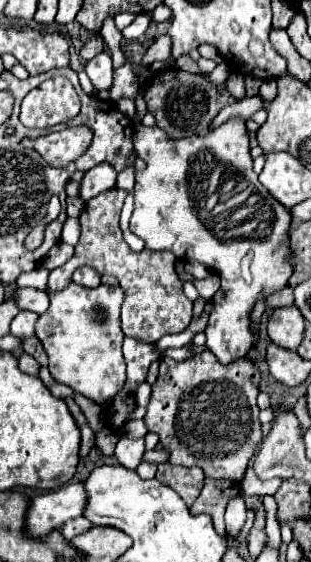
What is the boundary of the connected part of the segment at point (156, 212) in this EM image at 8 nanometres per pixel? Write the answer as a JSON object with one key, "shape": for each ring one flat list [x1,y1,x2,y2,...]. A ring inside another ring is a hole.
{"shape":[[227,120,205,136,195,134,181,140,169,140,165,132,161,132,161,128,157,126,147,128,139,124,133,136,133,146,137,156,147,162,147,168,135,174,135,210,129,222,131,232,139,236,149,250,169,250,185,262,197,260,209,266,209,270,221,278,221,290,211,300,213,310,205,326,207,348,217,356,221,364,229,364,237,358,243,358,257,340,257,332,253,330,251,318,257,298,267,298,279,292,291,278,295,260,289,240,291,214,287,208,283,208,283,204,273,200,273,196,253,172,245,122]]}

